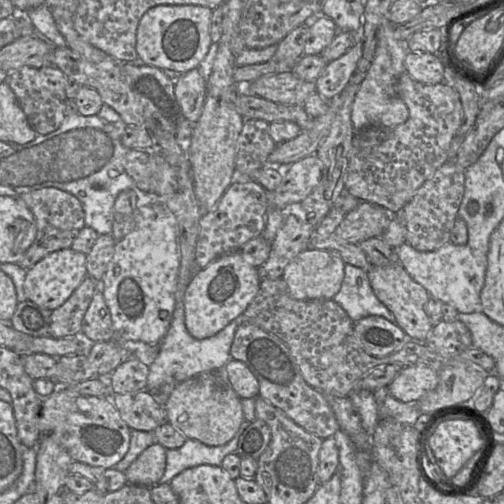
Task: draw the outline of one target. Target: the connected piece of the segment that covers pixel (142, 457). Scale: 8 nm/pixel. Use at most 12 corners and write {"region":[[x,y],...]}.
{"region":[[155,442],[124,471],[128,483],[152,487],[166,468]]}

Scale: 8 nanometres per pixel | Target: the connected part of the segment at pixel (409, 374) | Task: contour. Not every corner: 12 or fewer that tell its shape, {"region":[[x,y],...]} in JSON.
{"region":[[404,367],[387,386],[398,401],[417,403],[436,388],[438,372]]}

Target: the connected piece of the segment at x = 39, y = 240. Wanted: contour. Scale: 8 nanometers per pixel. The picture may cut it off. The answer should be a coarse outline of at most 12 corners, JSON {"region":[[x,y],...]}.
{"region":[[44,187],[19,196],[37,234],[17,264],[70,248],[85,227],[80,200]]}

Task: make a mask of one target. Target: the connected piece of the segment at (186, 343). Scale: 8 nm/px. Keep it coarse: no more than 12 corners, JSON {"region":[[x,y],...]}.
{"region":[[179,284],[148,390],[165,402],[183,381],[223,370],[240,319],[198,340],[185,325]]}

